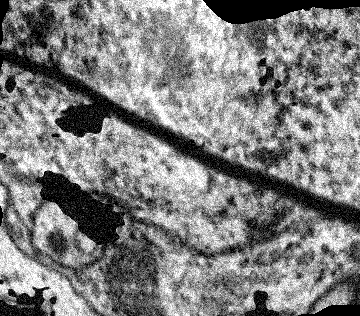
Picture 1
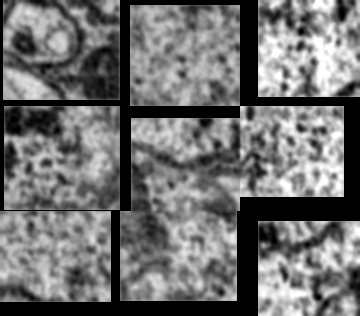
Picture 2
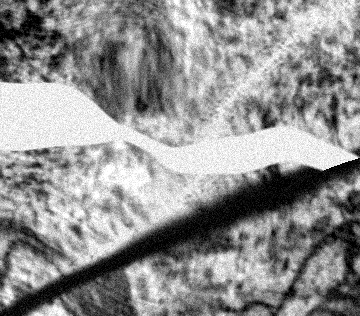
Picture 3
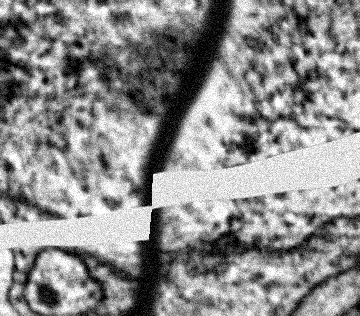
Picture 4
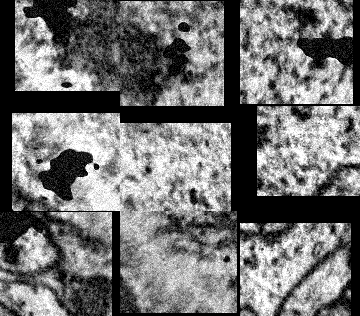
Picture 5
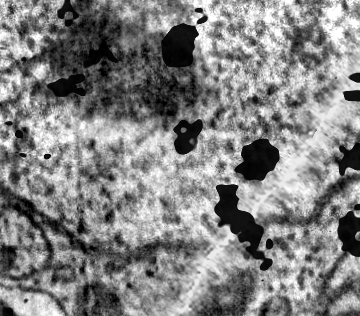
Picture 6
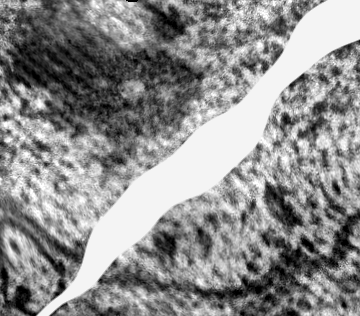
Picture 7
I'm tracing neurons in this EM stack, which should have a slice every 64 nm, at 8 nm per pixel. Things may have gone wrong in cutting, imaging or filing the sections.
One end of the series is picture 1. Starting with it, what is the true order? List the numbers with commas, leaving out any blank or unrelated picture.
1, 2, 3, 4, 5, 6, 7

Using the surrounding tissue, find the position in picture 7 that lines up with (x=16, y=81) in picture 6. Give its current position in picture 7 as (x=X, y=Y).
(x=0, y=101)

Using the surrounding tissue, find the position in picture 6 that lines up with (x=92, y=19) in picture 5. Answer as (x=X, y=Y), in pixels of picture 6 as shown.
(x=80, y=48)

